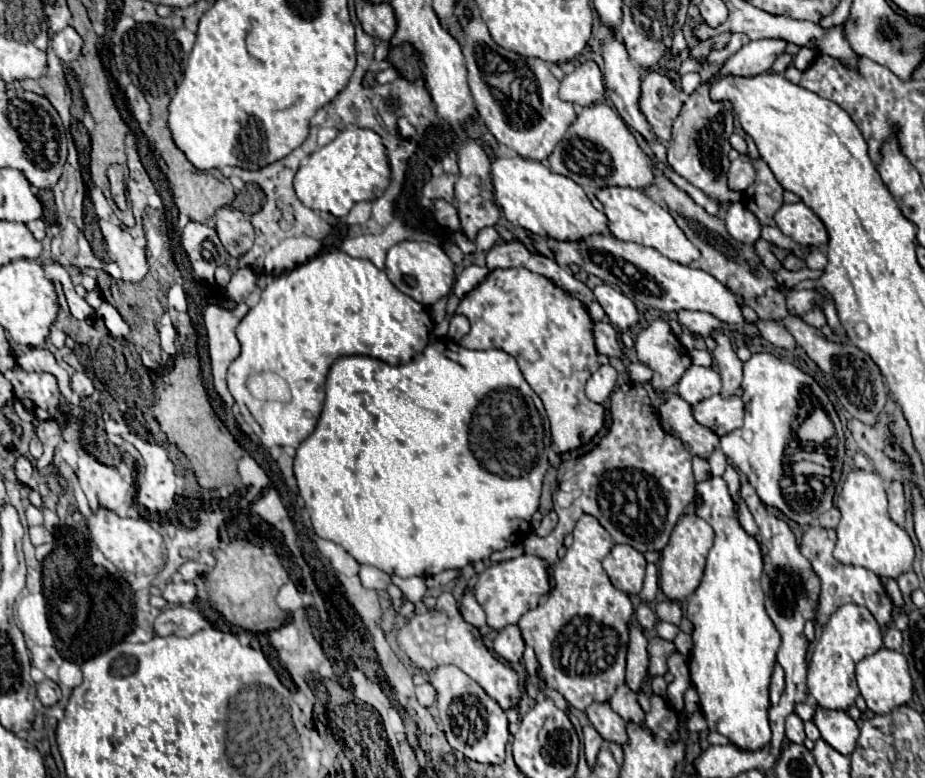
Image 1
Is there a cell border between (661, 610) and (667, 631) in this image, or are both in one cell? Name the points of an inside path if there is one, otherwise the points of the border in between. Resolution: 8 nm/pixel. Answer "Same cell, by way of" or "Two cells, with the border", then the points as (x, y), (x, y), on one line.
Two cells, with the border (657, 620), (666, 621), (667, 623), (672, 623), (673, 625), (679, 627)

